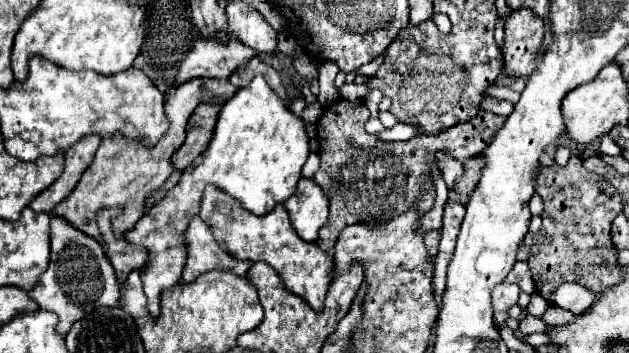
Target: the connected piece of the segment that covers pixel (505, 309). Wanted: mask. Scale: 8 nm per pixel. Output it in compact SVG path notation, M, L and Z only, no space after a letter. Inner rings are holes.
M501 283L493 289L493 317L497 325L503 325L509 319L509 307L519 299L519 285Z

